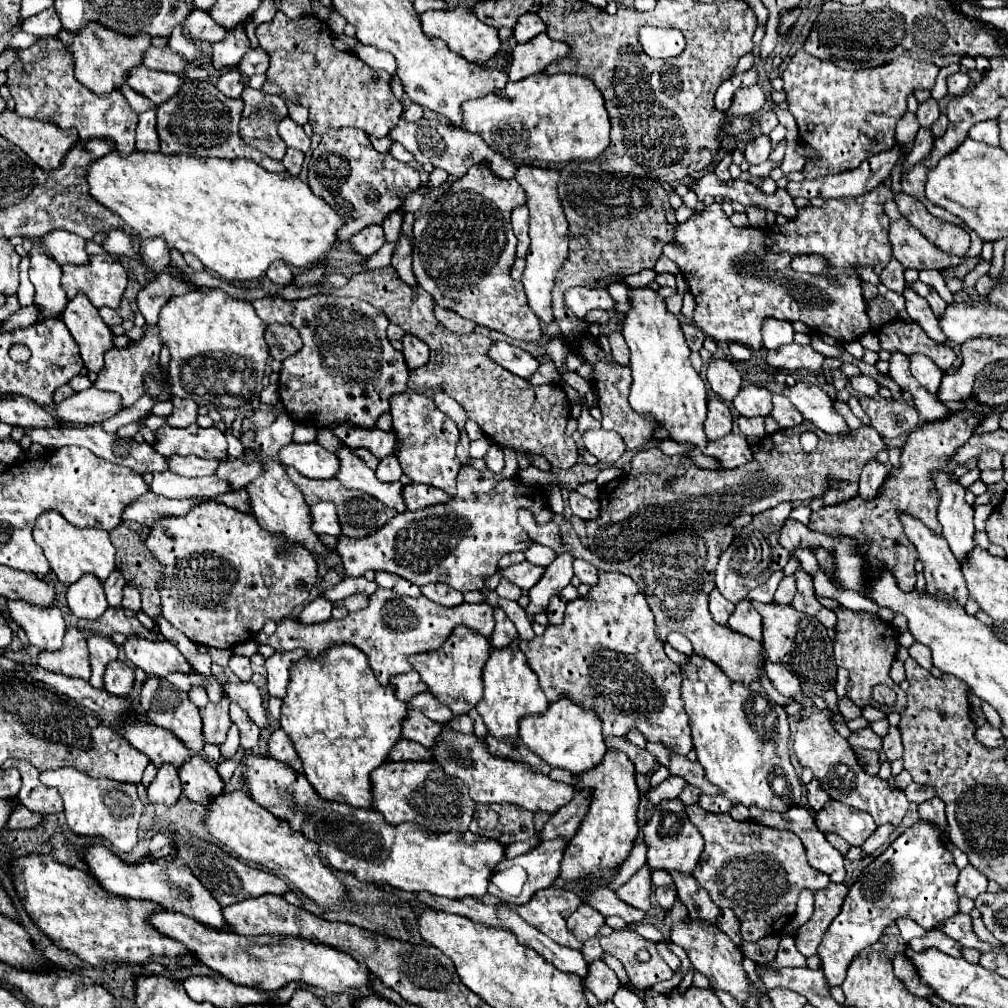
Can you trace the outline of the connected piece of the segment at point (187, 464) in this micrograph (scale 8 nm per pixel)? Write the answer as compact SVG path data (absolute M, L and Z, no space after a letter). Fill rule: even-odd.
M170 455L170 459L166 459L170 463L170 471L184 475L184 477L204 477L204 475L212 475L218 467L218 461L214 459L200 459L200 457L182 457L182 455Z

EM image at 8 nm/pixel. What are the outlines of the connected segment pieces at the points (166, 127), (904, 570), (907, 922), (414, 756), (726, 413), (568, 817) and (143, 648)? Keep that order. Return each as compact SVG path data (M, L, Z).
M186 79L182 89L158 107L158 135L160 151L166 155L186 153L194 157L218 157L218 159L252 159L268 171L284 171L282 161L270 159L258 149L246 145L238 135L238 123L242 115L242 99L230 99L222 95L210 81Z
M974 395L962 399L966 405L964 409L950 411L950 419L938 419L934 423L922 423L914 433L908 435L904 447L902 447L902 467L896 469L886 483L882 485L878 497L874 501L864 501L862 497L854 497L846 503L838 503L834 507L824 507L820 511L814 511L810 517L808 527L832 537L838 535L850 535L858 541L860 553L870 561L870 567L890 567L894 577L898 579L898 585L904 591L910 591L916 585L916 571L914 561L918 559L916 547L908 541L908 537L902 531L902 525L898 521L898 513L906 511L918 519L922 519L932 531L940 533L940 523L936 519L936 507L938 507L938 493L934 489L934 483L930 481L930 473L936 469L944 469L946 461L952 457L952 453L966 443L978 429L980 421L986 417L982 409L984 403L978 403Z
M900 919L900 921L896 921L896 925L900 927L900 933L902 933L902 939L906 941L906 943L910 943L912 939L916 939L916 937L924 937L926 935L926 929L922 929L920 925L916 925L912 919Z
M402 739L400 743L394 745L388 759L392 759L392 761L432 761L432 751L422 747L420 743Z
M708 399L708 417L706 417L706 435L710 441L720 439L732 431L732 413L730 407L720 399Z
M576 791L574 799L570 803L566 803L564 807L560 807L550 821L544 825L544 829L540 831L540 839L556 839L556 837L572 837L578 827L580 821L586 815L586 809L590 809L590 799L592 799L592 791Z
M134 633L126 637L124 653L138 669L156 677L166 677L172 671L190 671L186 657L168 641L150 641Z

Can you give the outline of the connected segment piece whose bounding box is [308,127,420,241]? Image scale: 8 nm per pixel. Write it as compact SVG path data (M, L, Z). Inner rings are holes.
M344 127L326 131L312 151L308 185L344 217L346 225L338 231L340 241L344 241L372 223L382 223L392 211L398 211L406 195L420 187L420 175L410 165L378 153L364 131Z

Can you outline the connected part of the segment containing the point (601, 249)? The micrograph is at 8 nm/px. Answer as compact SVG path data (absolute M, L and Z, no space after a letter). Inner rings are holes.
M594 161L568 163L560 171L558 193L570 223L570 257L558 273L552 309L562 333L572 339L586 333L588 321L578 319L564 305L565 291L576 286L608 287L626 275L652 269L662 247L674 241L676 219L660 181L632 173L608 173Z

